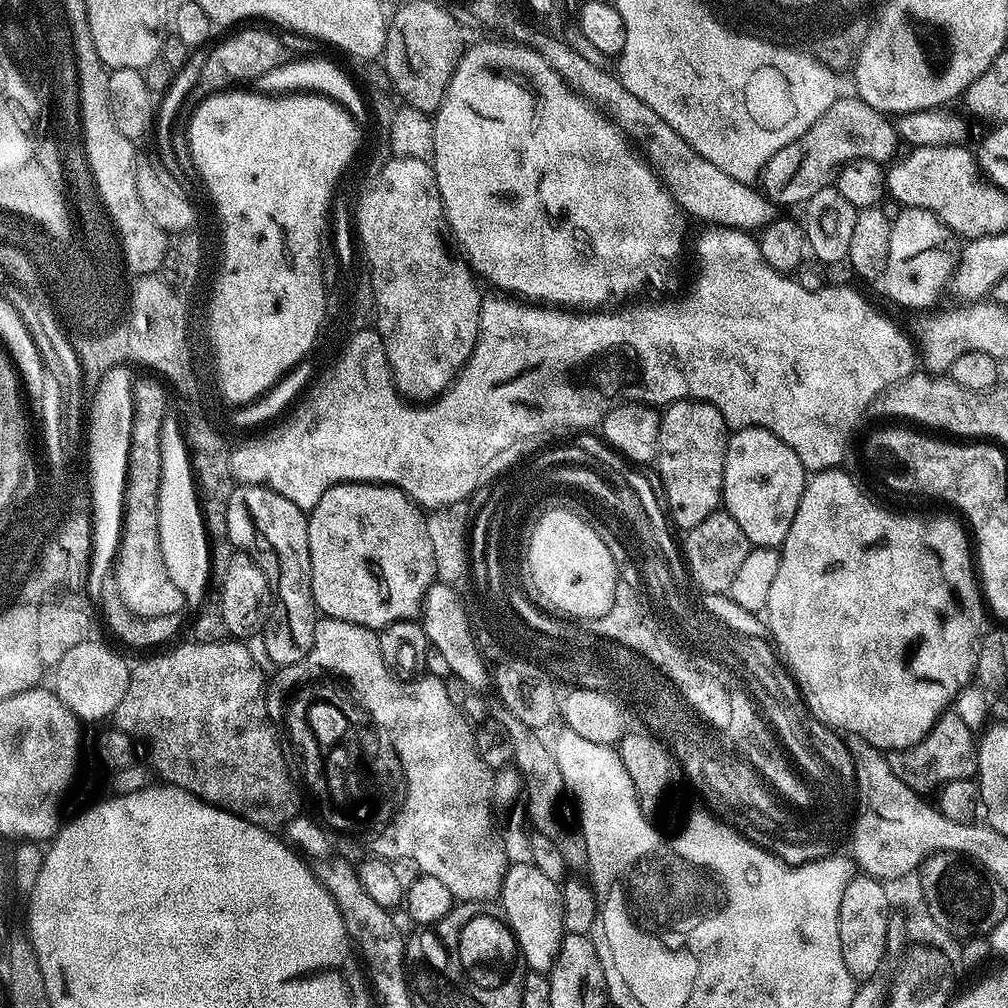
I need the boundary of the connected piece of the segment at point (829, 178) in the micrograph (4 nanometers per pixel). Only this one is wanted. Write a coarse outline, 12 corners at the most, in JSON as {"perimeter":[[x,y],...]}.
{"perimeter":[[835,103],[760,172],[773,205],[808,203],[841,164],[897,155],[893,121]]}

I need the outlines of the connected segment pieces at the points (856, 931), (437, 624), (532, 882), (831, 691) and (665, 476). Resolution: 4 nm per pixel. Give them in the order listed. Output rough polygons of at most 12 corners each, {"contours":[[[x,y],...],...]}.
{"contours":[[[875,876],[842,894],[842,958],[857,981],[888,951],[889,900]],[[455,588],[424,590],[419,621],[429,645],[469,690],[490,668]],[[509,863],[498,903],[523,963],[551,972],[566,935],[560,884]],[[805,483],[766,623],[814,718],[909,748],[986,631],[959,519]],[[713,404],[660,412],[654,468],[676,528],[721,507],[729,435]]]}

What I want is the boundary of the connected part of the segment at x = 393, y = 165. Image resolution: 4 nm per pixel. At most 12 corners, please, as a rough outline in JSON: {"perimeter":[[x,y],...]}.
{"perimeter":[[429,161],[359,199],[386,356],[431,401],[480,333]]}

